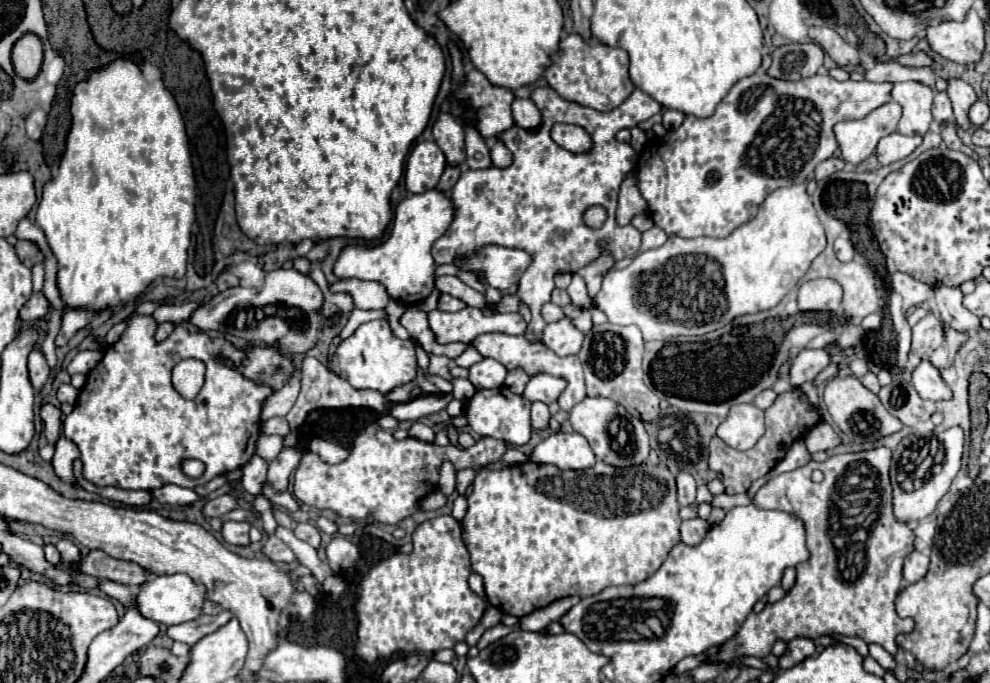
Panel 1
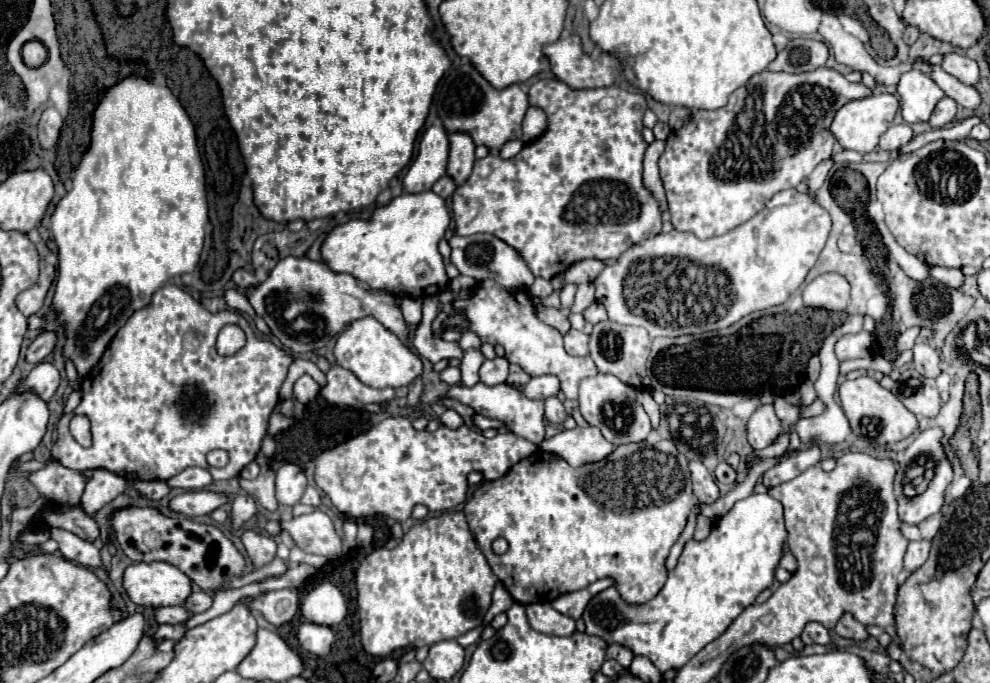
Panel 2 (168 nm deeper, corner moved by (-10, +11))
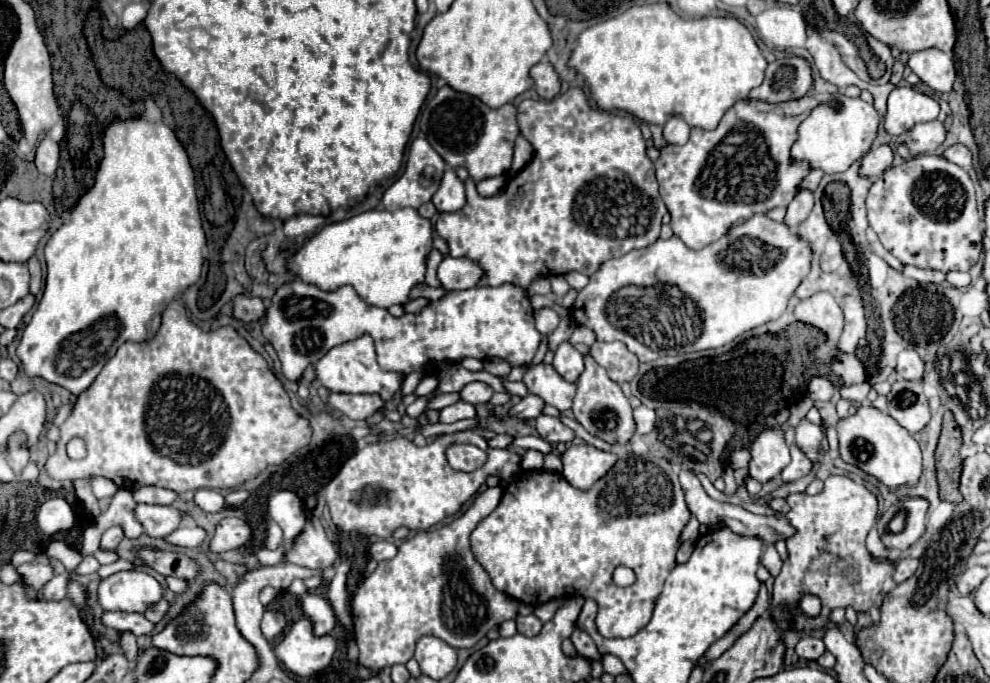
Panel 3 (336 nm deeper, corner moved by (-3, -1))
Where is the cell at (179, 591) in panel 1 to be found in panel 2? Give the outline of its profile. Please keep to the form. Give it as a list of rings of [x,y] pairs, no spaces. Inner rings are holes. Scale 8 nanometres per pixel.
[[[140,562],[126,568],[124,588],[130,600],[140,606],[182,606],[192,594],[192,580],[168,562]]]

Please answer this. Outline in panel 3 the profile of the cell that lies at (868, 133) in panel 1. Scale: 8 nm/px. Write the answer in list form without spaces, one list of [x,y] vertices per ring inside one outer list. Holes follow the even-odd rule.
[[[831,94],[827,100],[819,102],[817,108],[799,124],[797,140],[791,148],[793,162],[809,162],[809,168],[823,170],[825,174],[845,172],[853,162],[869,152],[873,140],[877,138],[879,114],[873,104],[861,98],[847,98],[843,94]]]

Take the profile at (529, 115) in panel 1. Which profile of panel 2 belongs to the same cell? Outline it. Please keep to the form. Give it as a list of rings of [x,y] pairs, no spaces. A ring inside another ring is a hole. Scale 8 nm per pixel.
[[[530,106],[526,116],[524,116],[524,126],[522,126],[524,136],[522,136],[522,142],[530,142],[536,136],[540,136],[544,132],[546,124],[548,124],[548,118],[544,116],[544,112],[540,112],[540,108],[536,108],[536,106]]]

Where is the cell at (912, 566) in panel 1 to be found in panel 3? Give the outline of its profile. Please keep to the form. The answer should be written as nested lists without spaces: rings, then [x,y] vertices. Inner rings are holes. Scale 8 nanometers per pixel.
[[[903,558],[895,564],[895,572],[893,572],[893,578],[895,582],[903,582],[907,578],[911,578],[917,570],[917,560],[915,558]]]

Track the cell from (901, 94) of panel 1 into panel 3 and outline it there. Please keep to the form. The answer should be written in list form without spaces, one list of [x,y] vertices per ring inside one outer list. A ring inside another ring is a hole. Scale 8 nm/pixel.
[[[897,86],[893,88],[887,100],[887,114],[883,120],[883,128],[887,134],[899,136],[915,124],[935,120],[937,114],[939,104],[931,96],[917,92],[911,86]]]

